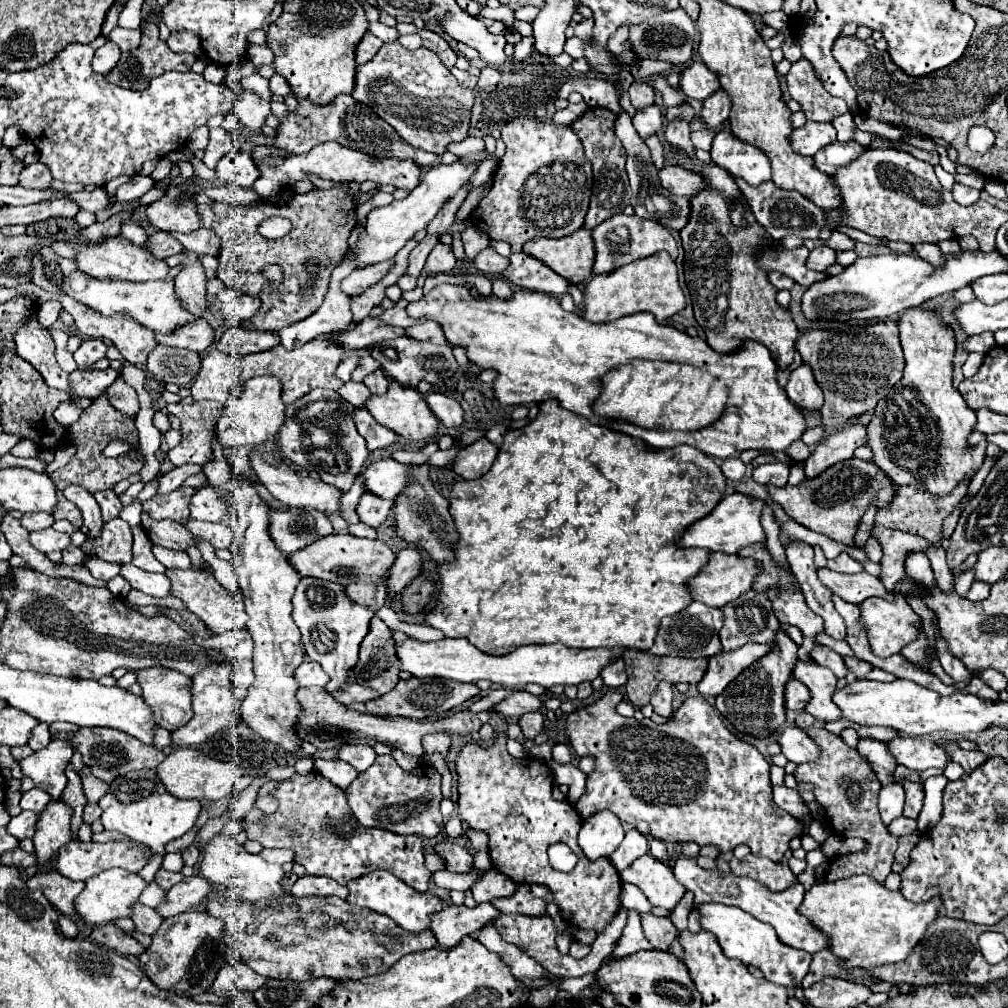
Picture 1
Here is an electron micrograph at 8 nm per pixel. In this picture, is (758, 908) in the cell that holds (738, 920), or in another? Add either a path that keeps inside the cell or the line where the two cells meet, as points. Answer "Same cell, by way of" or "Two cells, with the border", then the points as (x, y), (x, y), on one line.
Two cells, with the border (694, 903), (721, 903), (739, 907), (741, 910), (751, 914), (753, 918), (765, 924), (770, 924), (775, 929), (780, 943), (796, 948)

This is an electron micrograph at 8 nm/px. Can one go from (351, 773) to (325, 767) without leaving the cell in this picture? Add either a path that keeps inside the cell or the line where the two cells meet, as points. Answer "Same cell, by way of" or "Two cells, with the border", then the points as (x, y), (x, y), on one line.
Same cell, by way of (338, 775)

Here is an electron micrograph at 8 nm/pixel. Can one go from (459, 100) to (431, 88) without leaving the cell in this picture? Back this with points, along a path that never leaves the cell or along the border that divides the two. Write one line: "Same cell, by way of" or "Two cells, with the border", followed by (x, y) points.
Same cell, by way of (449, 81)

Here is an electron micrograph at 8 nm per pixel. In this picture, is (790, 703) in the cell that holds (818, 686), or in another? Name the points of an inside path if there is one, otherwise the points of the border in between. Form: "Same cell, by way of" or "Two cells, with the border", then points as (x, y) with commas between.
Two cells, with the border (792, 678), (799, 680), (810, 692), (810, 700), (807, 702), (807, 706), (805, 706), (805, 711)

